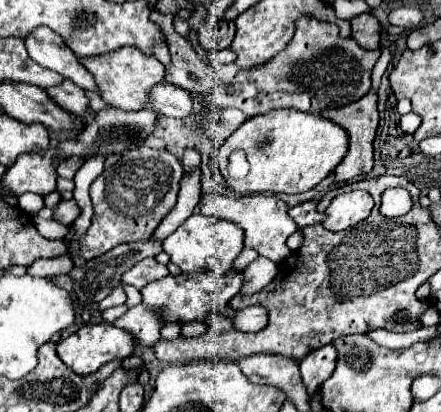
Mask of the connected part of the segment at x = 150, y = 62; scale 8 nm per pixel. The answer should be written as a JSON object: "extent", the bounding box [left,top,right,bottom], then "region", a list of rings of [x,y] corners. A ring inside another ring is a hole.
{"extent":[81,47,165,111],"region":[[[123,47],[123,49],[117,49],[115,53],[107,53],[103,57],[81,59],[81,63],[93,73],[93,77],[101,89],[103,101],[109,103],[111,107],[117,107],[123,111],[137,111],[137,109],[147,107],[145,97],[149,97],[149,89],[153,89],[153,85],[157,85],[157,81],[163,81],[163,77],[165,77],[165,67],[155,57],[145,55],[133,47]]]}

